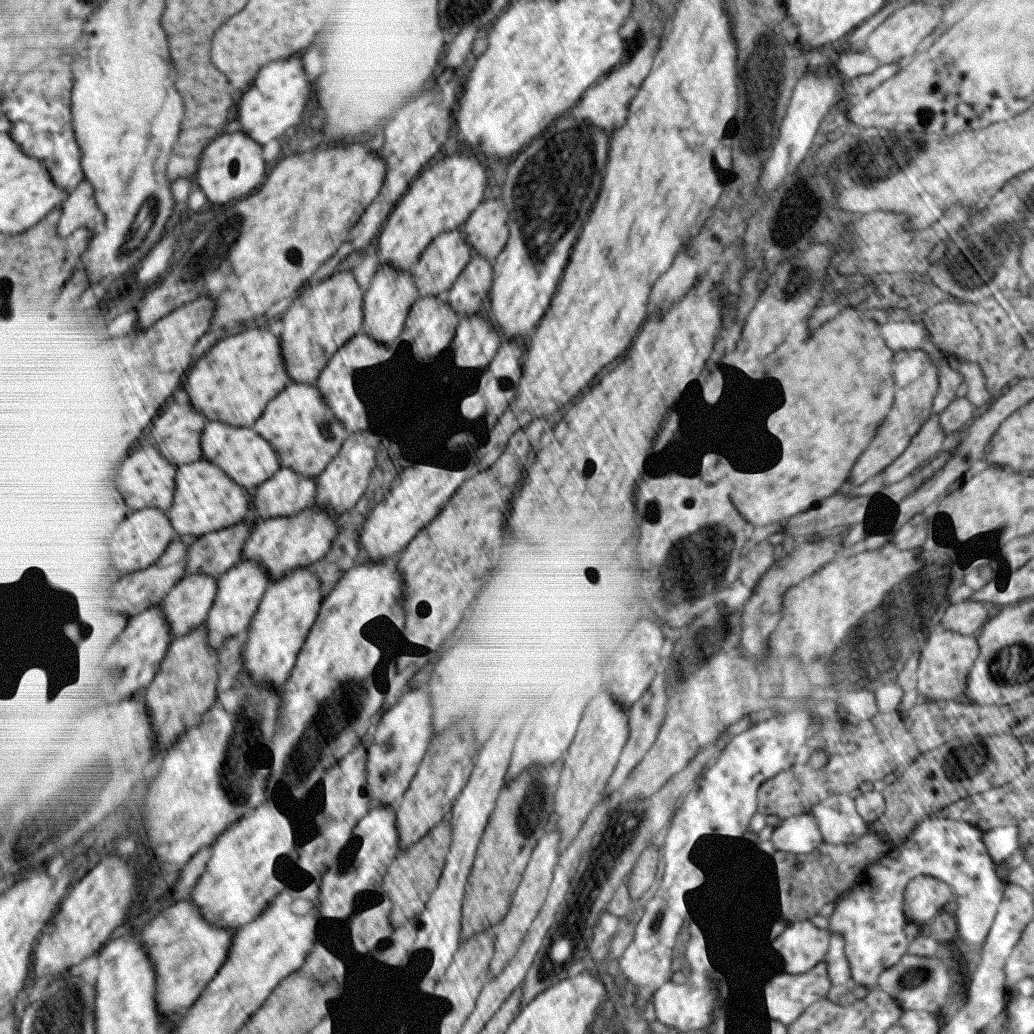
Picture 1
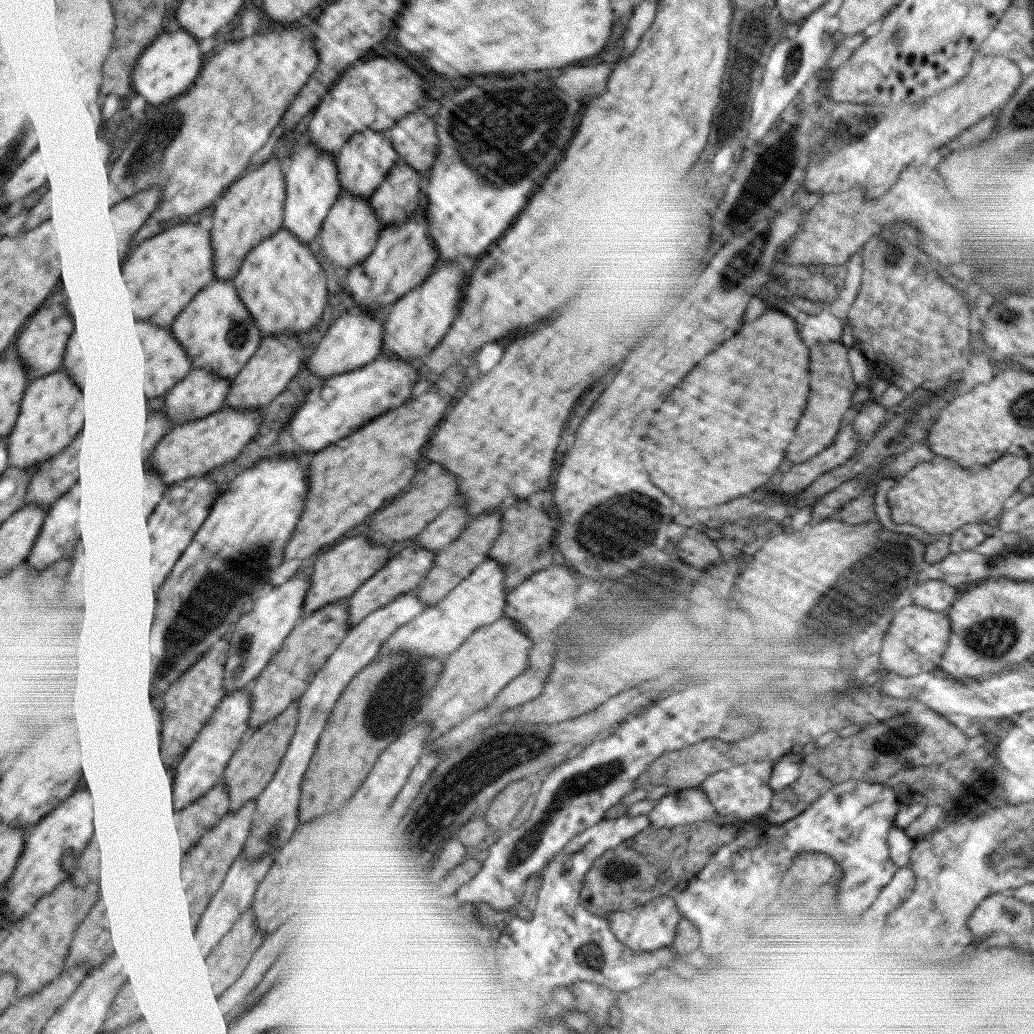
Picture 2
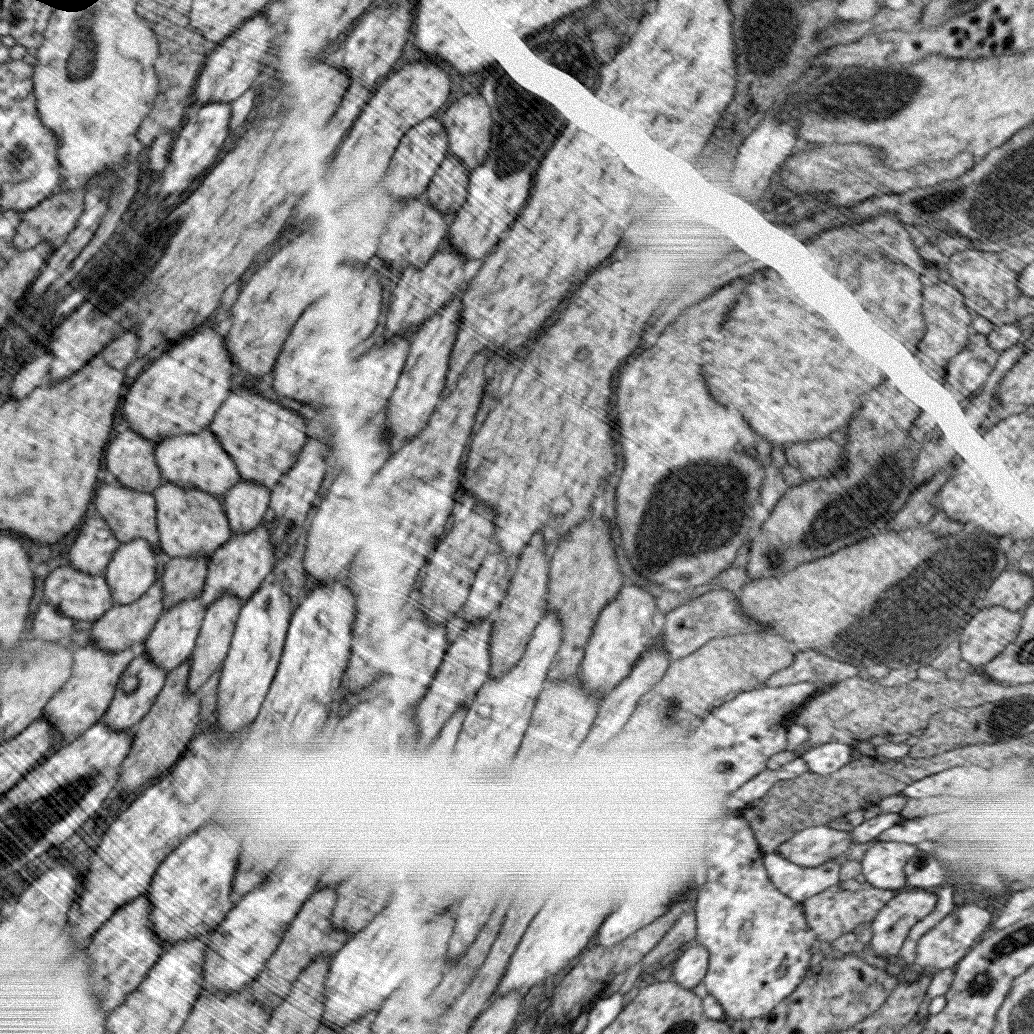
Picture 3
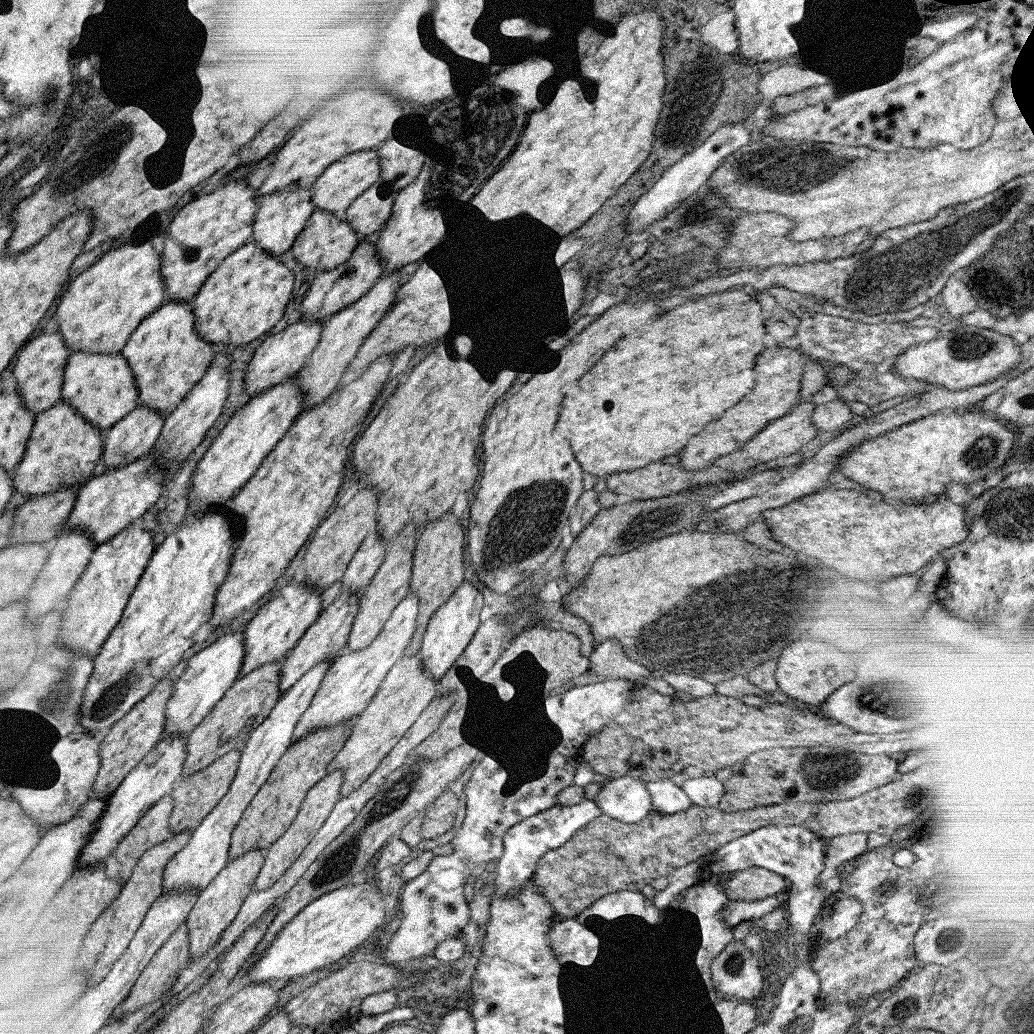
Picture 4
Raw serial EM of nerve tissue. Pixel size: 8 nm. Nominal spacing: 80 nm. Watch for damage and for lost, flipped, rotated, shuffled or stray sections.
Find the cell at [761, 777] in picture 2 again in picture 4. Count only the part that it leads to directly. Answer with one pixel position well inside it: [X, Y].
[666, 797]

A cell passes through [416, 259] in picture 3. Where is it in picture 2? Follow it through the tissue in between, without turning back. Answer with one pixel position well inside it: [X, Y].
[350, 230]

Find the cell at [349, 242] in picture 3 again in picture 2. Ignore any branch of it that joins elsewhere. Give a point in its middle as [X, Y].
[313, 179]

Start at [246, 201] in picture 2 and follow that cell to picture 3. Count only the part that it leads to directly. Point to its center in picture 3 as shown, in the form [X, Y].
[275, 296]

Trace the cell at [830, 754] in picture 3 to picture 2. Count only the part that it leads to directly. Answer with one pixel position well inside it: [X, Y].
[730, 893]

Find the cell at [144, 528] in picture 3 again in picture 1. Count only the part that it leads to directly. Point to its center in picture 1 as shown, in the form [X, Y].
[146, 482]

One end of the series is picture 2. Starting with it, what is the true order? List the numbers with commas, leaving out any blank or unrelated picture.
2, 1, 4, 3

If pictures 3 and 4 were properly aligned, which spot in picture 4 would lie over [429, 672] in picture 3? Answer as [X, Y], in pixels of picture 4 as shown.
[287, 652]

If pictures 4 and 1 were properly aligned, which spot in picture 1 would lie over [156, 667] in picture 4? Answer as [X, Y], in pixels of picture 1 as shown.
[338, 743]

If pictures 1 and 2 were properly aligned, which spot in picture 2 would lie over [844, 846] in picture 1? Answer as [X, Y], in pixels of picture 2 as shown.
[734, 819]

